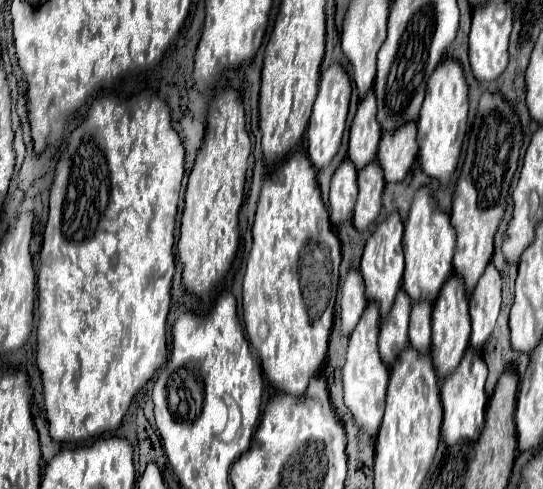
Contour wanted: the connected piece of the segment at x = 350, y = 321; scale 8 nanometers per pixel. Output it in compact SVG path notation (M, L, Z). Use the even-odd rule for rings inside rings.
M350 270L344 284L342 284L342 298L340 298L340 318L342 318L342 334L350 336L366 308L364 296L364 280L358 270Z

